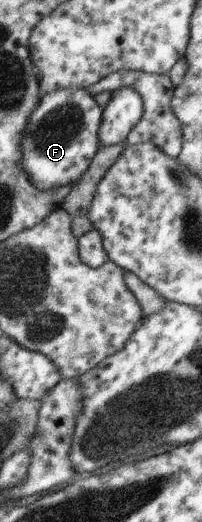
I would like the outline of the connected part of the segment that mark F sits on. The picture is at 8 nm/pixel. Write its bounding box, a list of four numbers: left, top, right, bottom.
[19,88,103,192]

